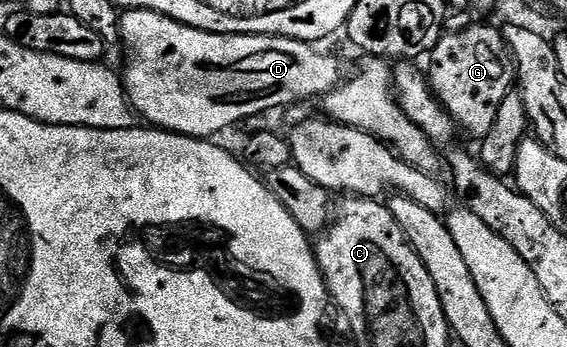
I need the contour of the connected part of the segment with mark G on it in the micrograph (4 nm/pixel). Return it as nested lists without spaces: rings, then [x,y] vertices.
[[[474,23],[456,33],[444,32],[431,50],[429,60],[431,91],[452,121],[474,139],[489,135],[489,127],[493,127],[493,119],[497,119],[497,111],[501,111],[501,102],[517,81],[515,62],[503,37],[503,29]]]

